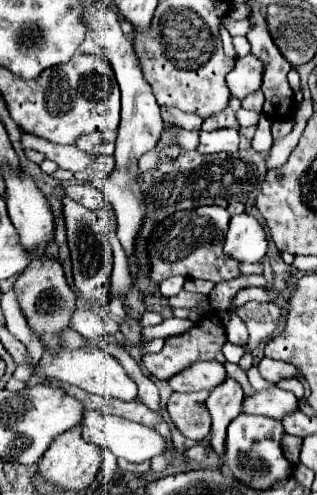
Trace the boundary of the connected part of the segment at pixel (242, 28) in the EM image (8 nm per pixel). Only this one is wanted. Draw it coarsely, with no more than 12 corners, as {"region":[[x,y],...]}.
{"region":[[223,18],[223,26],[231,36],[245,36],[251,28],[249,20],[237,22]]}

